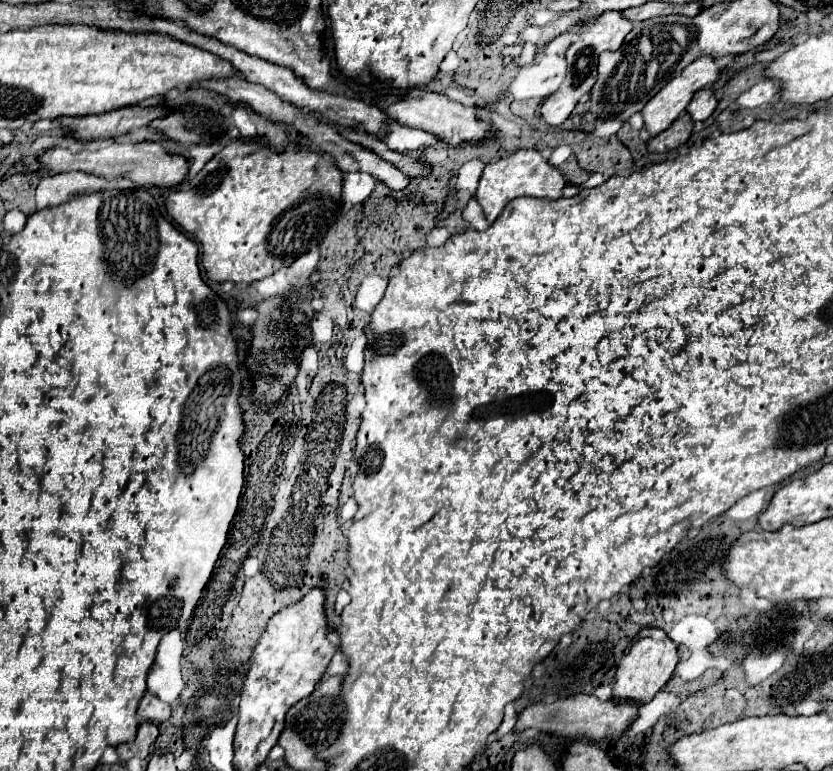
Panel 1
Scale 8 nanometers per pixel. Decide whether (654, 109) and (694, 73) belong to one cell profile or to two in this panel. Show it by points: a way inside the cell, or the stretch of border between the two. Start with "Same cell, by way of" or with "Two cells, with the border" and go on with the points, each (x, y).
Same cell, by way of (672, 91)

